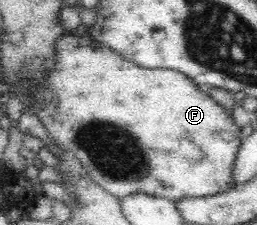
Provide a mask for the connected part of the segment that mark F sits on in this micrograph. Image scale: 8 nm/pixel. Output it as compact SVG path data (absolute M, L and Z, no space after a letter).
M65 33L55 41L54 50L54 65L46 69L42 83L39 79L22 77L16 79L16 86L24 98L28 97L33 106L30 111L44 125L56 147L72 152L72 157L80 161L84 173L93 182L117 198L142 192L174 202L224 192L232 179L232 163L241 142L240 132L233 117L187 75L168 68L144 69L103 46L89 33Z

